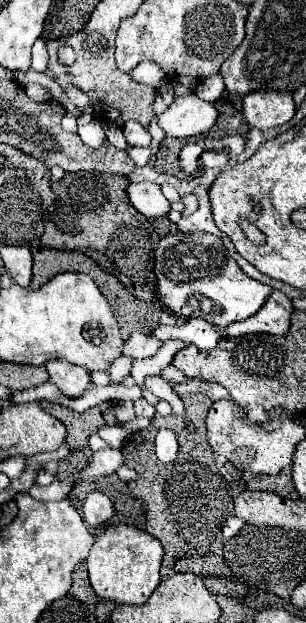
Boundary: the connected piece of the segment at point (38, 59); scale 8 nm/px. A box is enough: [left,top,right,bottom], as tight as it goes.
[32,38,48,72]

